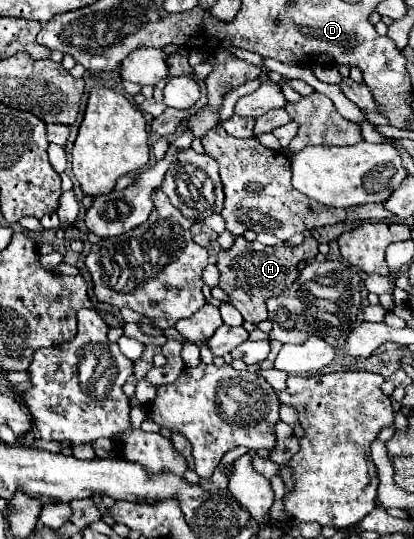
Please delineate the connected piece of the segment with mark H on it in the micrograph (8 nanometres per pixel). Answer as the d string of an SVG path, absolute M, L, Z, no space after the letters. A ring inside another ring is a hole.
M240 237L230 249L222 249L216 257L216 265L220 269L218 287L230 295L228 303L242 313L244 321L258 325L260 321L268 319L268 309L266 309L268 295L284 293L284 289L288 289L300 277L298 263L304 259L314 259L316 255L318 255L318 241L314 237L304 239L304 243L298 247L286 247L286 245L266 247L258 241L250 243L244 237Z

